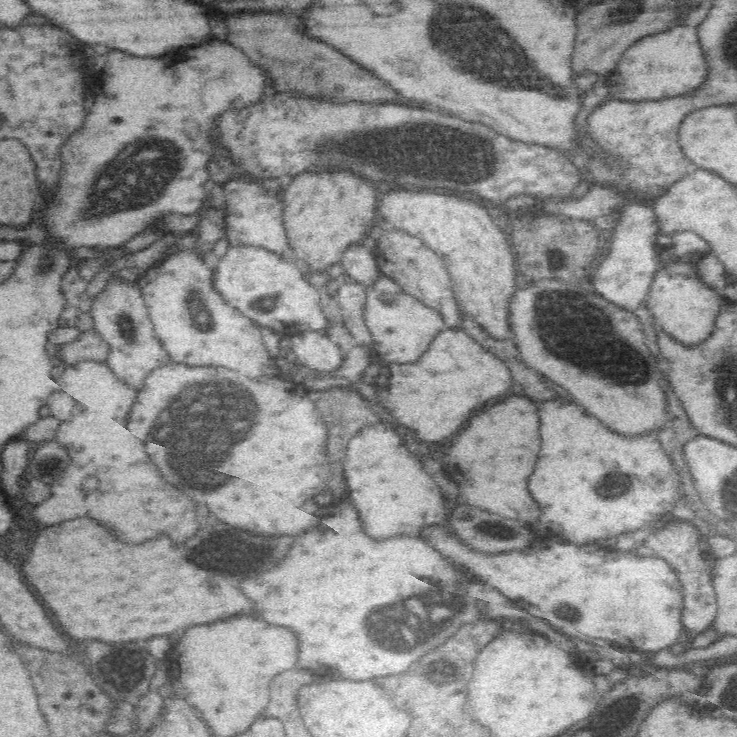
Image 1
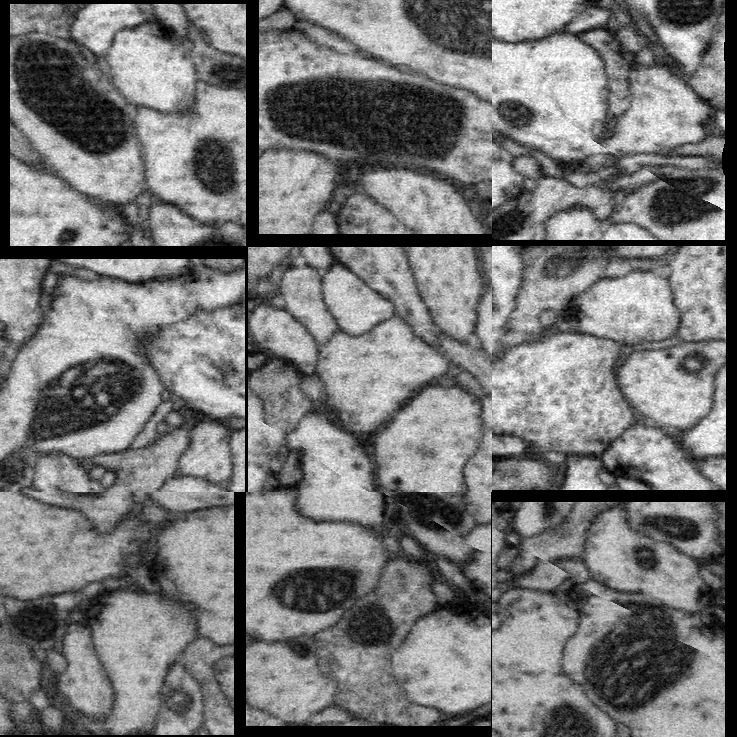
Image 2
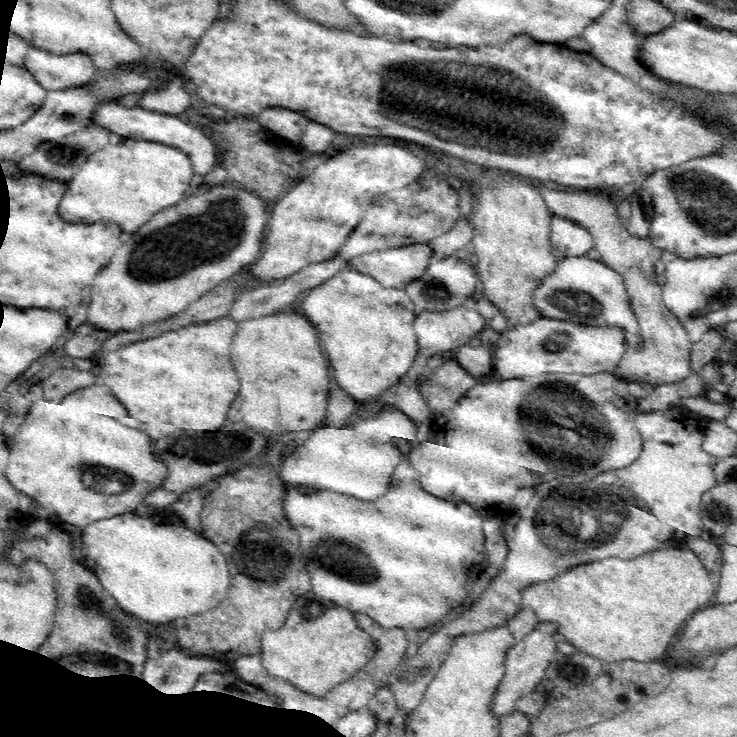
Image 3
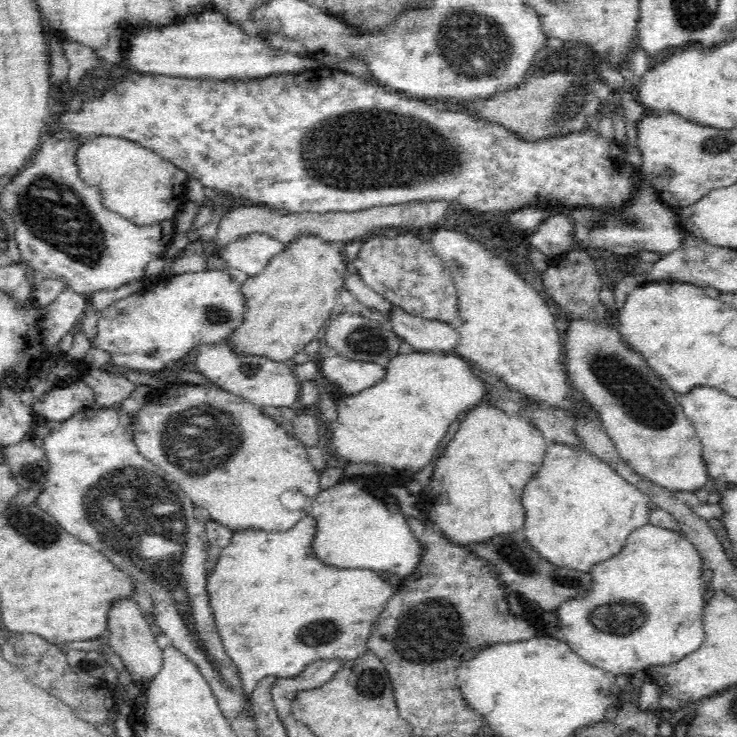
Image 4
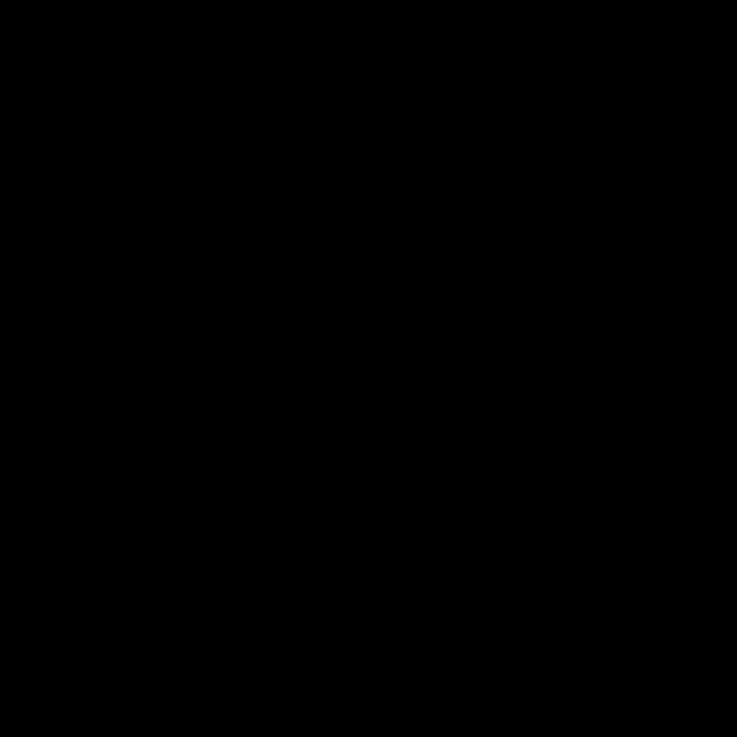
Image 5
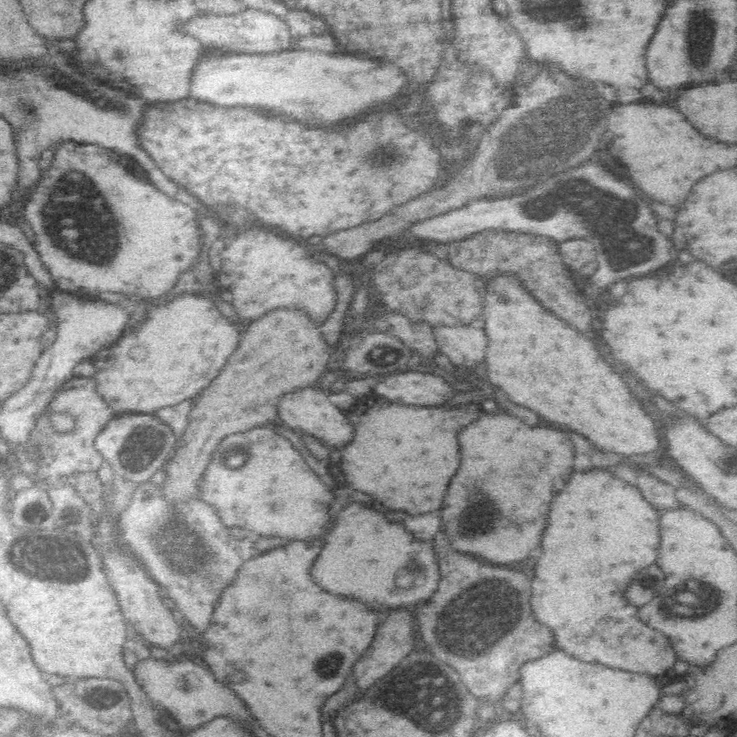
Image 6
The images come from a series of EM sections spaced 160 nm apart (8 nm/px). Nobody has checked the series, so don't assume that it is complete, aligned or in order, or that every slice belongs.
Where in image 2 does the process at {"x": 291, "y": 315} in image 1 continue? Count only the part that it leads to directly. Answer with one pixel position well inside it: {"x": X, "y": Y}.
{"x": 667, "y": 508}

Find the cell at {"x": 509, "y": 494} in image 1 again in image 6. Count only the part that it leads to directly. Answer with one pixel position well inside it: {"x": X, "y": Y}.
{"x": 497, "y": 506}

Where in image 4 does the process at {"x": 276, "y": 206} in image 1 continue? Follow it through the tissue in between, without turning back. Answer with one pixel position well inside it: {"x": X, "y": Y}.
{"x": 252, "y": 253}

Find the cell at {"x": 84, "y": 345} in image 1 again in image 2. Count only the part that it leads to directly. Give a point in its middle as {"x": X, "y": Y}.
{"x": 140, "y": 473}

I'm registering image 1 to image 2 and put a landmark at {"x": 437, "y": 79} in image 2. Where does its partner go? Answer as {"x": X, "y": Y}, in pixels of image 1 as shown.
{"x": 458, "y": 111}

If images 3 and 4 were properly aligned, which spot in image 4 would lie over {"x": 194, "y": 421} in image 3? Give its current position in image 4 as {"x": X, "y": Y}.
{"x": 559, "y": 538}

